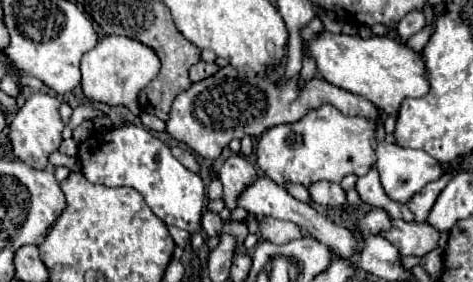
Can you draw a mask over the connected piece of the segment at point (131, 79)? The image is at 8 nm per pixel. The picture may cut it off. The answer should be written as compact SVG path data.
M107 35L83 55L81 87L85 97L89 97L91 101L107 105L125 105L131 113L139 115L141 109L137 105L137 95L145 85L149 85L157 77L159 71L161 71L161 59L151 47L125 35Z

